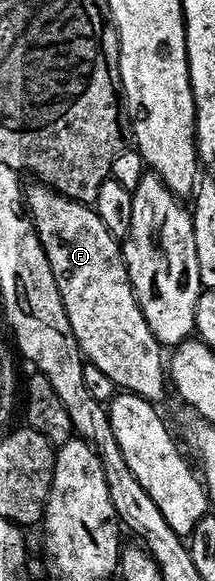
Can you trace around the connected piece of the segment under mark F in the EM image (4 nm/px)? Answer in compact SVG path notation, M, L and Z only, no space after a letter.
M33 183L23 196L29 217L55 275L71 331L84 360L99 367L118 390L161 403L167 389L167 357L133 294L118 238L103 227L96 208L72 201L49 185Z

